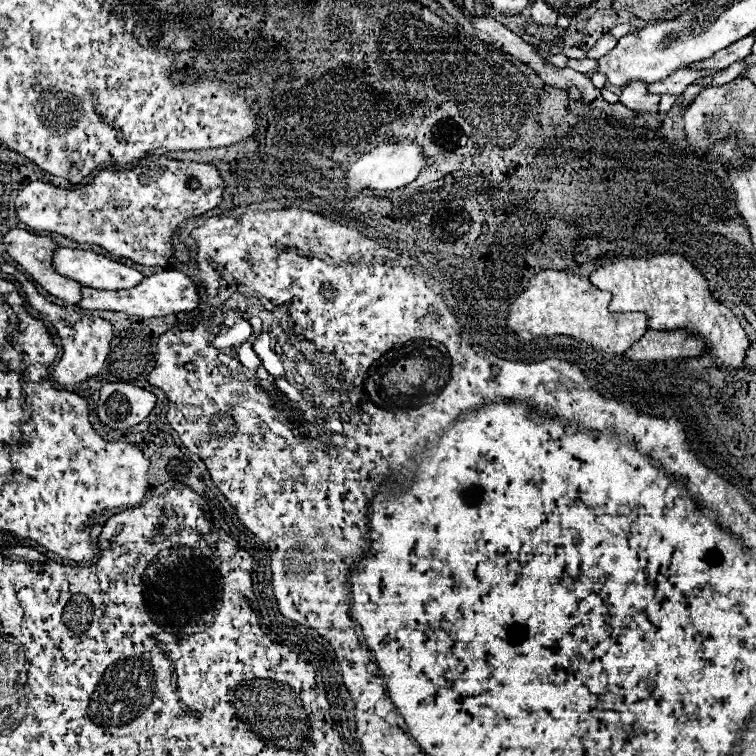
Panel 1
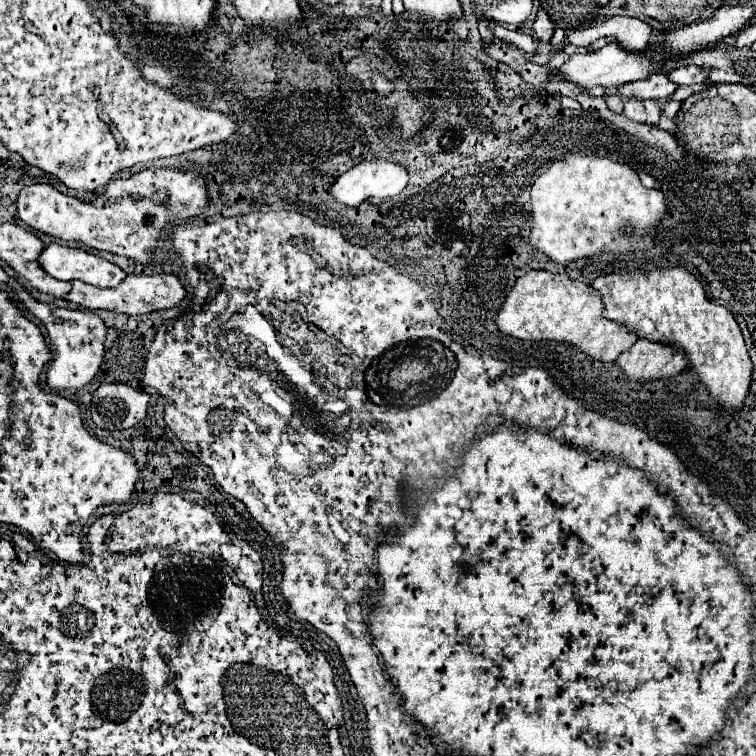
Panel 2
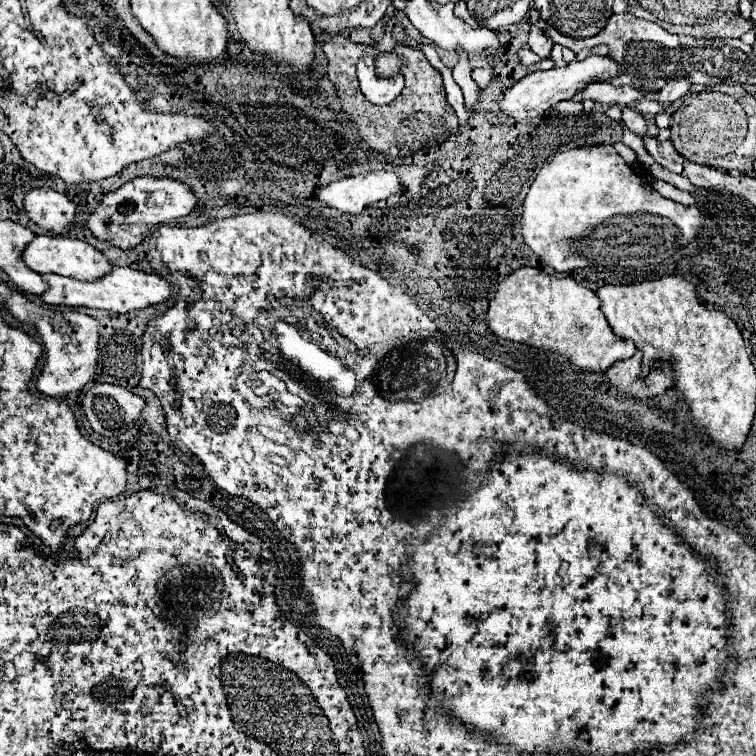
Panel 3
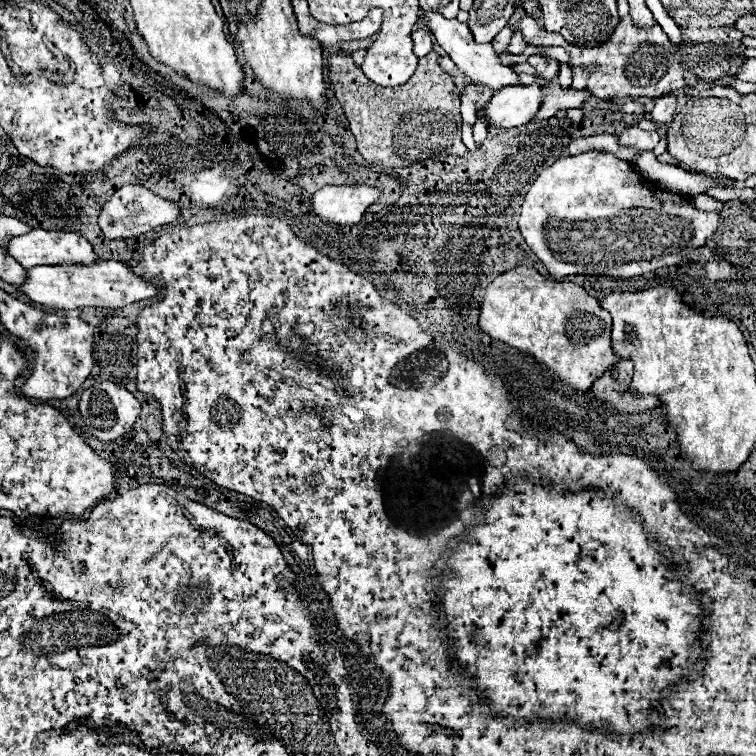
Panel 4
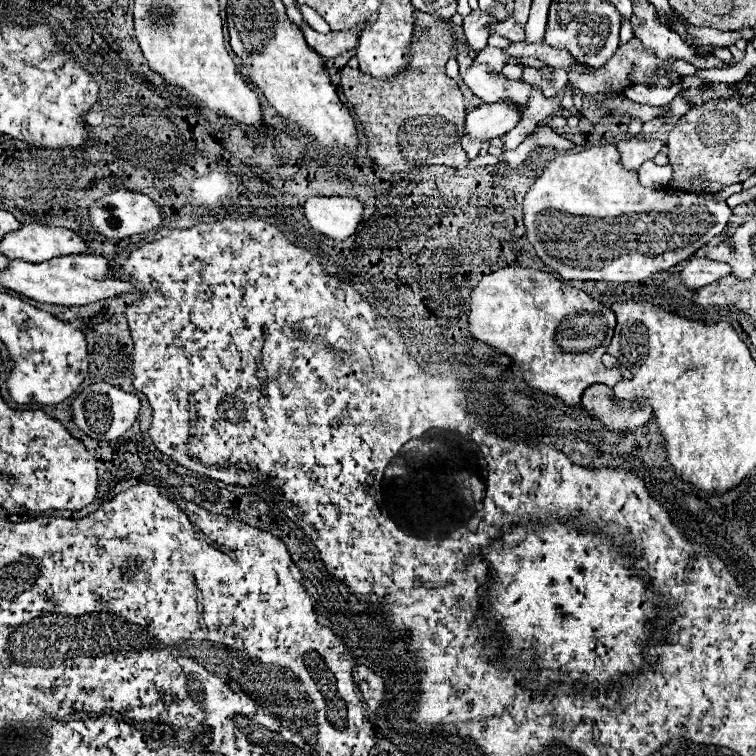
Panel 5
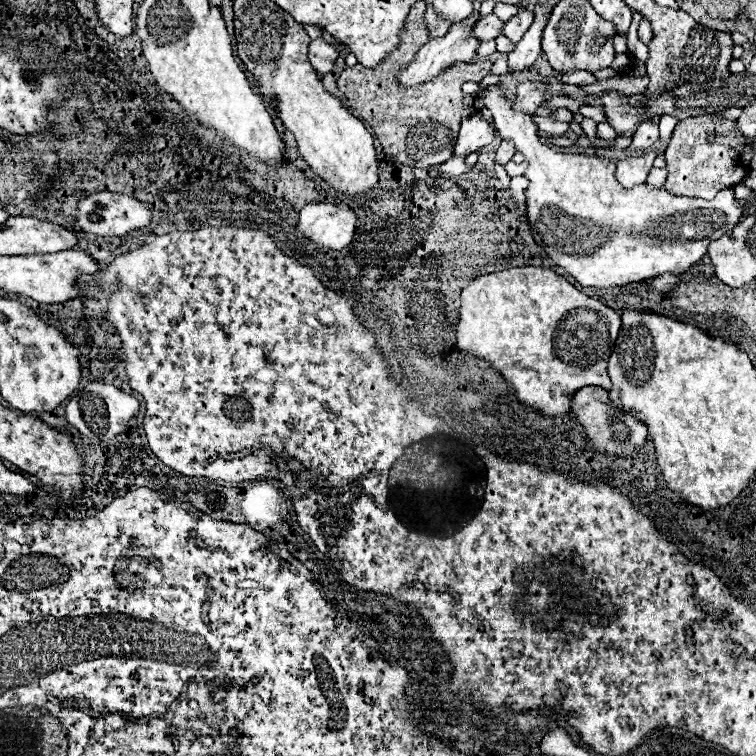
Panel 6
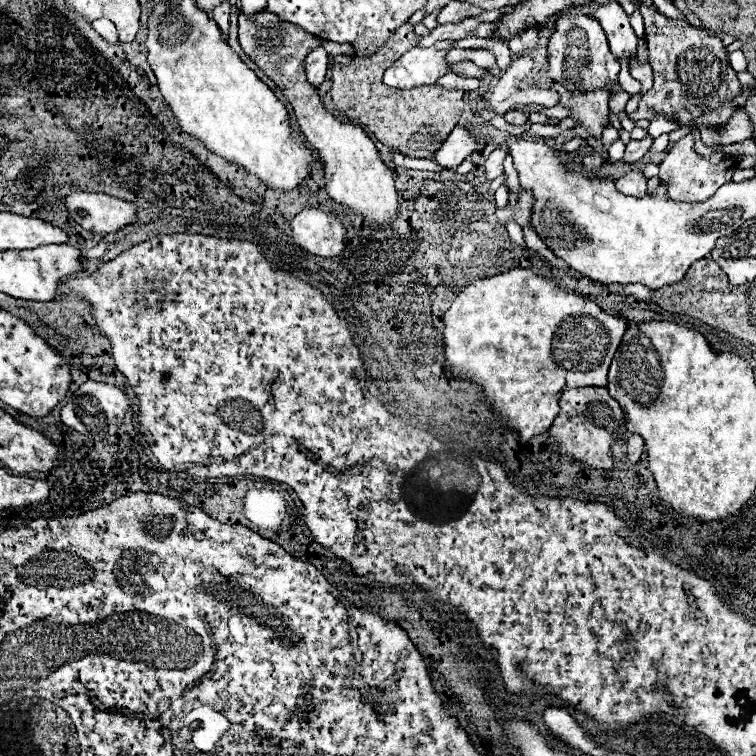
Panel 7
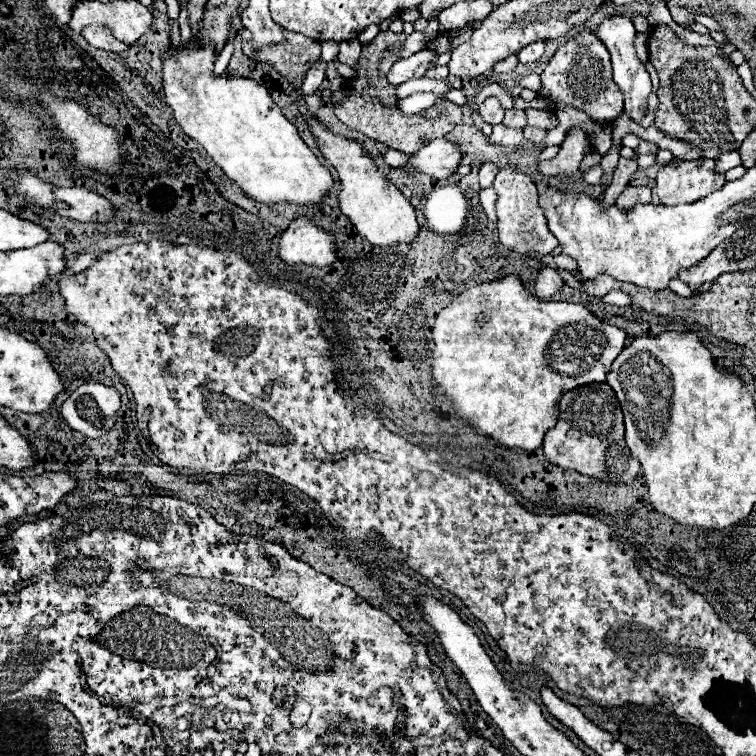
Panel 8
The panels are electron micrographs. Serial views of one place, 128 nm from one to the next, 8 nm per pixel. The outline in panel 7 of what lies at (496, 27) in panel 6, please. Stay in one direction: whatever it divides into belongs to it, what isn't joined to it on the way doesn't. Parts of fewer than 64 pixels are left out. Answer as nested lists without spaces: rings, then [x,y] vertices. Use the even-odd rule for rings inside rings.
[[[468,18],[468,20],[464,20],[464,22],[460,22],[460,24],[444,24],[444,26],[436,26],[430,34],[426,34],[426,36],[420,36],[420,42],[418,42],[418,46],[432,46],[432,44],[436,44],[436,42],[440,42],[440,40],[462,40],[462,38],[466,38],[466,36],[470,36],[470,32],[478,26],[480,22],[476,20],[476,18]]]

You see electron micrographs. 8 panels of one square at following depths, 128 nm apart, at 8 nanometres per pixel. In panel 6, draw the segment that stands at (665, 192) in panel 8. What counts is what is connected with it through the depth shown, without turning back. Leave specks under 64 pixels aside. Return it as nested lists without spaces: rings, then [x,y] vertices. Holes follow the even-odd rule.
[[[700,114],[694,118],[682,120],[664,152],[666,160],[666,190],[676,196],[694,196],[694,198],[714,198],[718,190],[738,184],[750,170],[752,160],[752,142],[742,138],[736,130],[736,122],[718,118],[714,114]],[[710,134],[716,134],[716,140],[710,142]]]

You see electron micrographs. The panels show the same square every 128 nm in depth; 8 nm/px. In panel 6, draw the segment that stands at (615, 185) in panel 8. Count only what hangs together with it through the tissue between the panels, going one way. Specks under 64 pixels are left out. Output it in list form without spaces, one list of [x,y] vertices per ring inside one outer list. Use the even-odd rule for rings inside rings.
[[[642,122],[638,126],[638,130],[634,132],[634,136],[632,136],[632,144],[628,146],[628,150],[632,150],[632,152],[644,152],[656,140],[658,140],[658,126],[650,124],[650,122]]]

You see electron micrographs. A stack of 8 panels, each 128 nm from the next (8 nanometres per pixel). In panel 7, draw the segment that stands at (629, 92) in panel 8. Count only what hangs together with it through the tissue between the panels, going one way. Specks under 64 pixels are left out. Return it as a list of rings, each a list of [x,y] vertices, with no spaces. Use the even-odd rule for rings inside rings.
[[[610,2],[610,4],[602,4],[594,18],[600,22],[600,26],[606,32],[608,44],[612,54],[622,60],[624,54],[626,56],[626,64],[630,66],[630,62],[636,58],[636,48],[638,48],[638,38],[634,34],[634,30],[630,28],[628,22],[628,14],[622,10],[622,6],[618,2]]]

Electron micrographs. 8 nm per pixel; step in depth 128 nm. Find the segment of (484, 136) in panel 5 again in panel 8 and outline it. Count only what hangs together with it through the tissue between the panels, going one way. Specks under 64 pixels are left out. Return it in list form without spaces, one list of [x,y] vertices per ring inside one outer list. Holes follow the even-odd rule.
[[[438,138],[410,154],[408,164],[402,170],[406,174],[426,174],[436,180],[444,180],[458,168],[460,160],[462,156],[456,144],[448,142],[446,138]]]

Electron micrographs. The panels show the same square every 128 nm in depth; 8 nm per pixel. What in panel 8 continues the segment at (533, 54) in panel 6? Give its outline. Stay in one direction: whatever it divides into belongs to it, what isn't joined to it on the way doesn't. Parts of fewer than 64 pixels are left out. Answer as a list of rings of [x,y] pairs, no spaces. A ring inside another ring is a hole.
[[[494,96],[486,98],[484,104],[478,106],[478,112],[480,112],[480,116],[482,116],[484,122],[491,124],[492,126],[500,124],[502,118],[504,118],[504,108],[500,106],[500,102],[498,102]]]

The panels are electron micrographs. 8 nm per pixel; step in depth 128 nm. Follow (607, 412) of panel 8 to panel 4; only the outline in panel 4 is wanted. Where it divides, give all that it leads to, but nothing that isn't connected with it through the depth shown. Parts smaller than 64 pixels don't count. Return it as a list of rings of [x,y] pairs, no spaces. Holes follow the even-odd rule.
[[[620,360],[616,364],[610,366],[610,370],[604,374],[604,378],[598,378],[594,382],[592,396],[602,400],[610,410],[618,412],[618,414],[638,414],[638,412],[646,412],[658,406],[658,400],[654,396],[638,396],[638,394],[630,394],[628,386],[632,380],[632,362],[630,360]],[[618,372],[620,378],[614,380],[610,374]]]

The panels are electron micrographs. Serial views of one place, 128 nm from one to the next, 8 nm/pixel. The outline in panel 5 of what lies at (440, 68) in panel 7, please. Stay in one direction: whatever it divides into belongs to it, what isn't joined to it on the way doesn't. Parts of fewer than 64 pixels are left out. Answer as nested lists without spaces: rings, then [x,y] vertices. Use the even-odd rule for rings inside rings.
[[[474,10],[472,14],[468,14],[462,22],[462,38],[466,42],[466,46],[474,52],[480,52],[486,48],[488,44],[488,32],[486,32],[486,26],[490,22],[496,22],[496,18],[488,16],[486,12],[480,12],[480,10]]]

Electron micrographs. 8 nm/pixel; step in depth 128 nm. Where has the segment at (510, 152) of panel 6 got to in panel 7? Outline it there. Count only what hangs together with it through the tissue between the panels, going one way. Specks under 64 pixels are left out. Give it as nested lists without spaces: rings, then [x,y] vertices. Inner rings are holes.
[[[498,148],[498,150],[494,150],[494,152],[488,156],[488,160],[484,162],[486,178],[488,178],[488,180],[494,180],[494,178],[498,178],[498,176],[504,172],[504,168],[502,168],[502,160],[504,160],[506,154],[508,154],[508,150]]]

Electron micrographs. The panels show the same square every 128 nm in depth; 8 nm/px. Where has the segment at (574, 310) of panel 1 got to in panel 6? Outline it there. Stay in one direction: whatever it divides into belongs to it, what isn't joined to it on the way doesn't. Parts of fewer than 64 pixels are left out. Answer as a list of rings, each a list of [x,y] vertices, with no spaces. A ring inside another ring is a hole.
[[[524,266],[480,276],[462,290],[460,298],[462,304],[458,308],[456,348],[486,360],[512,386],[516,398],[534,412],[556,418],[570,410],[570,396],[582,386],[602,386],[604,390],[612,388],[606,366],[622,326],[620,314],[606,304],[582,294],[552,270]]]

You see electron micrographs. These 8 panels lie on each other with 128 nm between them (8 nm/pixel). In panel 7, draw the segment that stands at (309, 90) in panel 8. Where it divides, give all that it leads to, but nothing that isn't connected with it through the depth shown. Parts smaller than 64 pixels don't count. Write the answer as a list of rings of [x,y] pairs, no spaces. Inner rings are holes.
[[[316,48],[306,56],[306,78],[312,86],[320,86],[324,82],[326,70],[328,70],[328,54],[324,48]]]

